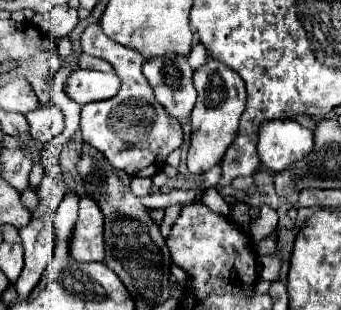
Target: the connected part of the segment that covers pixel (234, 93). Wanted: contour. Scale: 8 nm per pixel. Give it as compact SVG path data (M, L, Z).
M212 56L206 58L204 66L194 70L192 80L198 90L198 100L190 116L192 140L188 150L188 170L192 174L204 174L222 160L226 148L232 144L238 132L238 120L246 106L246 88L244 88L244 80L236 76L234 70L216 62L216 58Z

